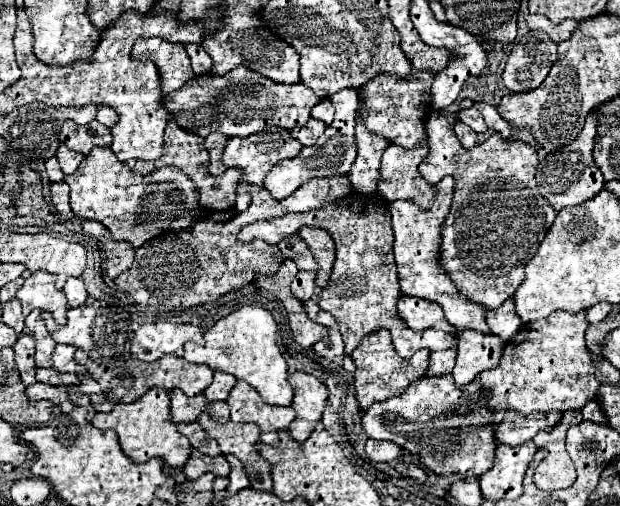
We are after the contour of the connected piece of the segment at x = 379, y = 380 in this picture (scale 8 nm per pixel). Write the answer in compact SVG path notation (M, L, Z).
M378 329L372 335L364 337L364 341L354 349L354 353L350 355L356 363L356 371L354 371L354 385L356 385L356 399L362 407L362 411L366 411L368 407L372 407L374 403L380 401L388 401L392 397L402 395L410 383L422 379L426 375L428 369L428 359L430 359L430 351L422 349L416 351L410 359L400 359L392 347L390 341L390 331L388 329Z

